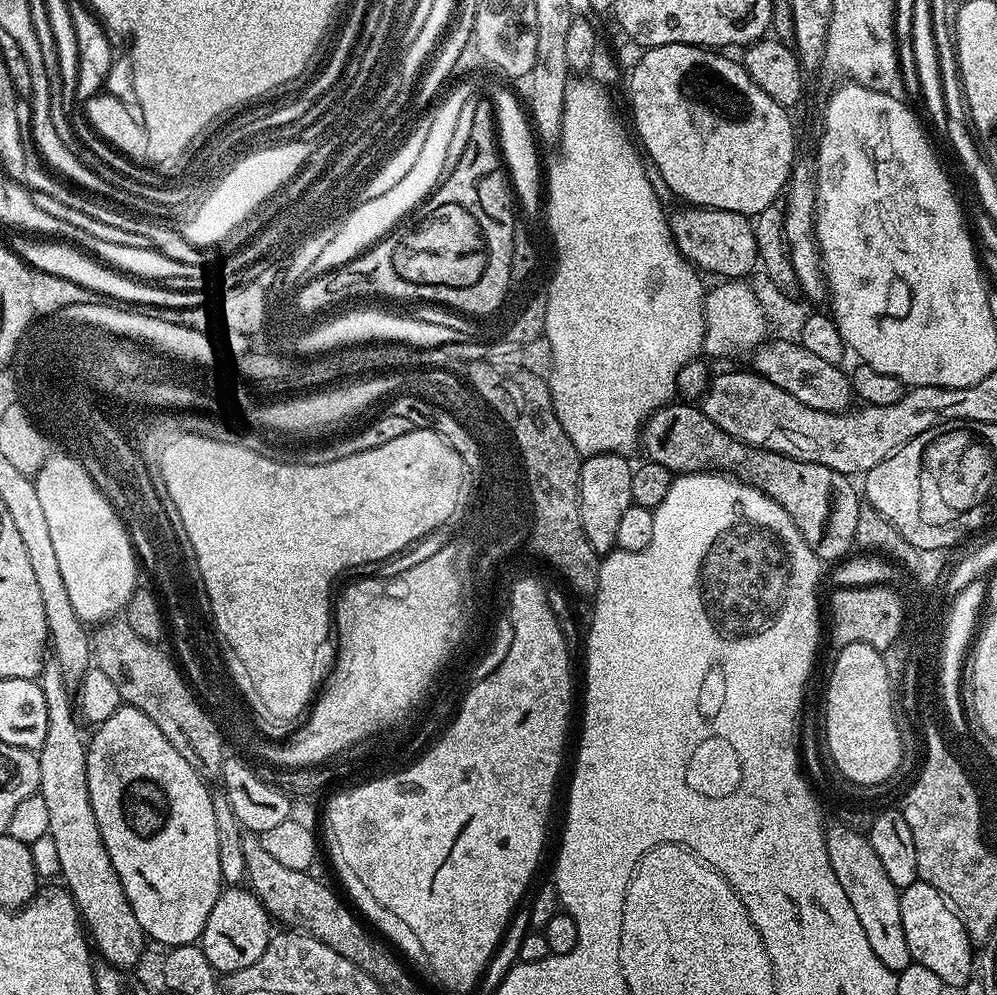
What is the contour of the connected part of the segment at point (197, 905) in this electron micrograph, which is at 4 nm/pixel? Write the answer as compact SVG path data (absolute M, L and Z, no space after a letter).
M121 703L120 708L114 710L114 714L110 714L110 718L106 718L106 722L102 722L93 732L96 733L90 736L86 744L86 778L90 790L90 806L94 806L94 818L98 818L98 830L104 839L106 854L110 854L110 862L114 862L114 870L118 870L122 890L126 898L130 898L130 906L134 906L134 918L138 918L149 941L157 940L168 948L197 943L204 932L206 918L210 918L210 910L214 910L214 902L218 902L222 891L218 862L218 822L214 820L214 804L209 785L204 785L207 784L205 777L196 772L194 766L190 766L190 762L186 762L186 758L182 758L182 754L178 754L178 750L170 746L170 742L166 742L166 734L162 734L162 730L158 730L158 726L154 726L154 722L150 722L150 718L146 718L146 714L142 714L142 710L132 704Z

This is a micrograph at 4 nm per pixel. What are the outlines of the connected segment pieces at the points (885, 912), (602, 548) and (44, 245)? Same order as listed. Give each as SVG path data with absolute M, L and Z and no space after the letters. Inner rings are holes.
M840 822L829 823L824 837L834 878L838 878L846 898L850 898L850 906L854 906L854 914L858 914L858 922L862 922L862 931L866 934L874 955L882 961L882 966L900 973L908 964L913 963L910 950L906 946L906 934L902 931L901 889L890 882L890 877L882 867L878 854L874 854L874 846L870 846L867 835L856 833L848 828L847 823Z
M603 452L587 457L580 465L580 517L586 542L594 546L601 558L616 548L618 525L622 514L631 506L630 478L634 467L627 455L618 452Z
M35 238L36 240L17 239L14 250L22 250L20 259L29 268L37 272L56 275L58 278L69 279L70 282L77 283L78 286L85 287L92 291L97 297L107 298L112 302L123 302L128 306L146 306L152 310L179 310L190 308L190 300L166 300L164 298L164 286L156 282L141 282L117 269L108 267L107 264L83 253L79 248L63 242L53 242L48 238ZM126 286L128 288L122 288ZM125 300L125 301L122 301ZM159 308L159 309L158 309Z

